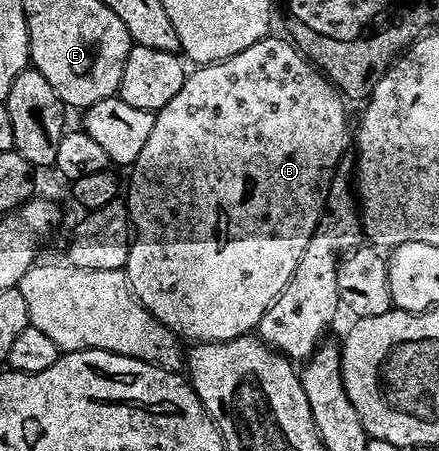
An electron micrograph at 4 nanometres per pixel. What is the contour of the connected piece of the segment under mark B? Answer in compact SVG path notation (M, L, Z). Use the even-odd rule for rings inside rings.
M273 37L261 38L251 44L251 48L243 48L243 52L221 62L201 64L190 69L183 80L183 88L179 88L179 92L167 100L162 110L156 111L147 144L141 146L139 156L133 161L133 179L127 182L127 205L133 235L125 261L125 277L134 296L143 304L143 308L147 308L147 312L151 312L153 318L161 321L178 339L190 338L193 344L230 342L256 331L263 316L272 308L275 300L279 300L283 288L287 288L291 276L295 276L295 268L299 268L299 260L303 260L303 252L307 252L307 244L311 244L311 236L325 213L329 183L342 165L341 157L345 149L351 146L351 128L349 132L349 118L345 115L347 102L341 91L287 39Z

